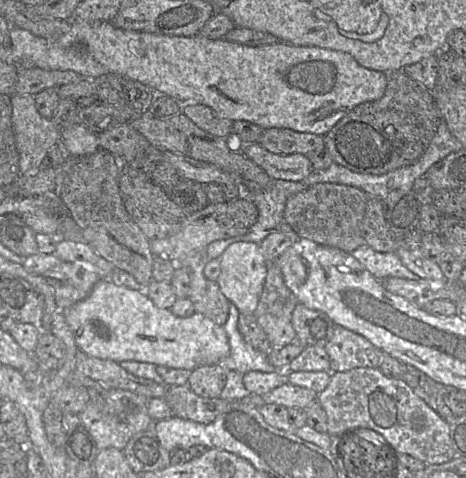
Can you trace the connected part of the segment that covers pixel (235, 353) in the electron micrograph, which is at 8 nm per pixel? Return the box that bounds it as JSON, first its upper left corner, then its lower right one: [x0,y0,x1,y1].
[223,301,277,374]

